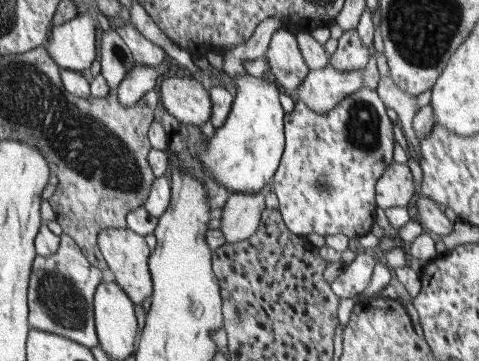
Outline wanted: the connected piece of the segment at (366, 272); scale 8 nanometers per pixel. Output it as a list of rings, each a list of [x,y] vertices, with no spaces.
[[[365,252],[357,254],[355,259],[347,264],[347,268],[331,284],[333,292],[339,298],[352,299],[370,285],[373,269],[377,263],[375,253]]]

